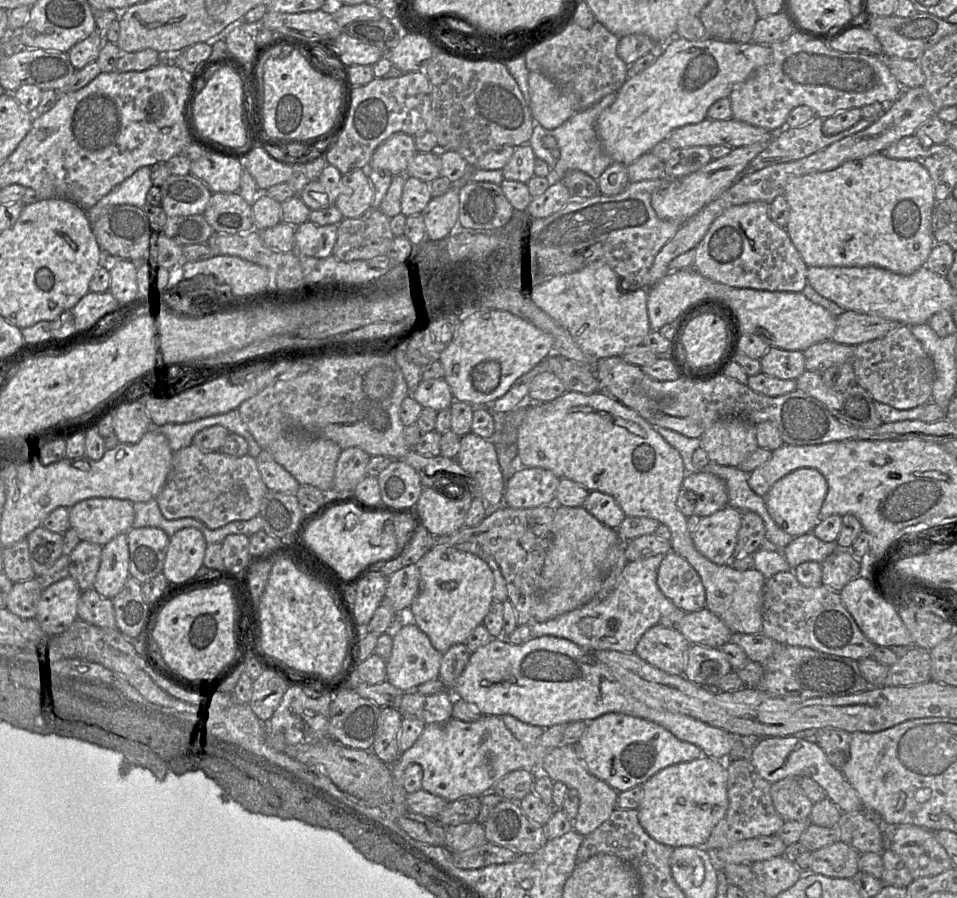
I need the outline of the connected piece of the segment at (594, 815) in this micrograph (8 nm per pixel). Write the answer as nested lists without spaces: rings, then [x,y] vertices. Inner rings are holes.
[[[562,745],[553,749],[542,761],[540,772],[552,781],[562,782],[568,788],[577,790],[579,794],[579,811],[573,822],[573,830],[583,836],[594,832],[617,808],[618,791],[606,782],[593,776],[581,761],[575,746]]]

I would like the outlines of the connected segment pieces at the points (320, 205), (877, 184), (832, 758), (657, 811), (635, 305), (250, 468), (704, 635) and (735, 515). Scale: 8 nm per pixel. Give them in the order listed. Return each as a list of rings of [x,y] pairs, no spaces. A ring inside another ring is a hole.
[[[327,164],[321,173],[305,185],[299,194],[310,210],[322,210],[335,205],[340,193],[341,172]]]
[[[874,153],[862,159],[845,162],[825,172],[810,173],[795,177],[786,184],[783,194],[789,205],[789,219],[785,227],[793,245],[808,267],[879,267],[899,275],[910,275],[925,265],[934,239],[931,235],[931,214],[936,204],[933,181],[928,171],[912,160],[891,159],[882,153]]]
[[[837,728],[818,730],[818,745],[831,765],[841,771],[850,757],[851,733]]]
[[[709,756],[670,765],[643,785],[639,822],[658,843],[678,848],[702,847],[728,808],[726,761]]]
[[[593,262],[579,271],[537,281],[529,297],[541,310],[566,328],[575,343],[593,358],[621,356],[627,348],[642,345],[652,331],[647,309],[648,290],[640,288],[632,292],[620,291],[619,277],[603,262]]]
[[[191,444],[174,452],[171,469],[156,501],[162,515],[168,520],[196,518],[210,529],[216,529],[259,515],[267,492],[256,458],[249,454],[233,457],[220,451],[205,452]]]
[[[708,609],[685,613],[679,632],[692,644],[720,649],[729,643],[733,632]]]
[[[726,506],[701,518],[692,533],[696,550],[717,565],[729,564],[738,541],[741,517],[741,511]]]

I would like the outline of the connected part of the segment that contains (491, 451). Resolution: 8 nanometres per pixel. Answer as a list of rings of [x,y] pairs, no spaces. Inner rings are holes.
[[[473,432],[460,438],[460,450],[456,457],[459,465],[468,472],[477,485],[477,493],[488,507],[495,511],[504,505],[506,481],[492,440]]]

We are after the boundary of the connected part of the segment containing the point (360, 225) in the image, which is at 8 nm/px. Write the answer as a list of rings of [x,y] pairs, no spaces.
[[[371,207],[360,217],[343,218],[337,226],[332,255],[342,261],[386,255],[394,239],[390,218],[379,208]]]

